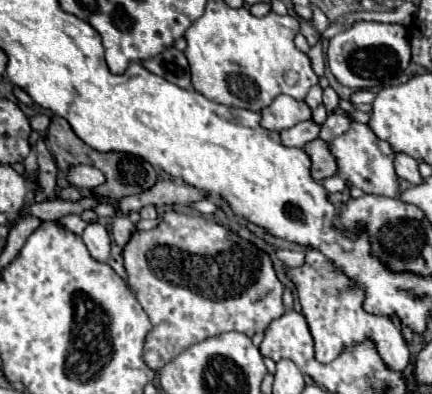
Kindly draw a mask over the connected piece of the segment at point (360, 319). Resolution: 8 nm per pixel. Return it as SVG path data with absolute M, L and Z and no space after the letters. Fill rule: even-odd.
M315 249L305 251L305 263L301 267L285 267L285 273L297 287L303 315L315 341L315 359L319 363L331 363L341 355L341 351L373 341L381 361L391 371L403 371L409 365L407 345L391 319L365 313L361 309L361 293L357 293L357 289L349 289L349 285L345 285L345 277L341 277L341 273L333 273L333 269L329 269L329 261L325 261L321 253Z

